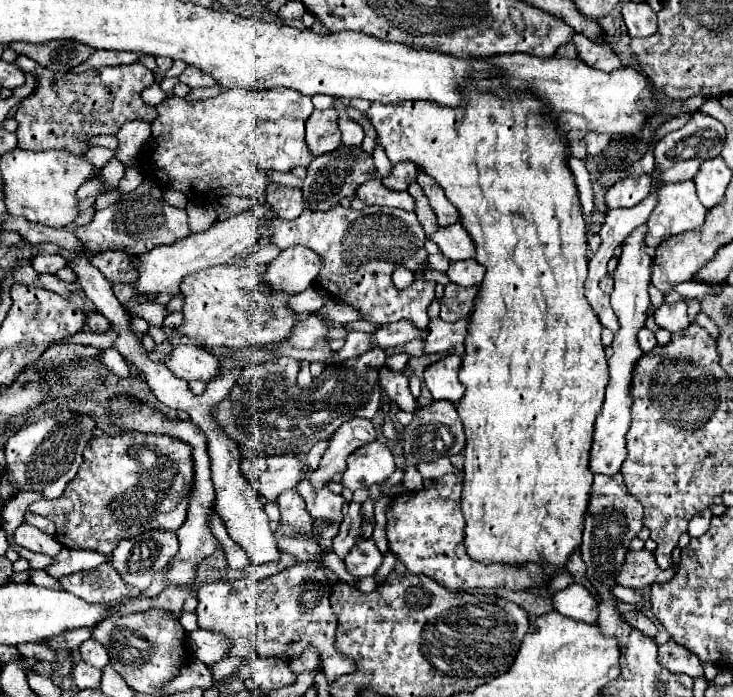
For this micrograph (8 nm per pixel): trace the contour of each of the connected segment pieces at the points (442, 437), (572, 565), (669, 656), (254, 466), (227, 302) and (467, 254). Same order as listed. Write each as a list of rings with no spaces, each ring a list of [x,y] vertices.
[[[434,402],[426,408],[420,408],[416,414],[414,414],[414,420],[404,428],[402,432],[402,440],[400,440],[400,446],[404,450],[404,458],[406,458],[406,474],[404,474],[404,480],[402,484],[408,488],[408,490],[418,490],[422,484],[422,478],[418,478],[418,470],[416,466],[420,462],[430,462],[430,460],[438,460],[438,458],[444,458],[444,456],[454,456],[454,454],[460,454],[464,450],[464,430],[462,430],[462,422],[458,418],[458,412],[456,412],[456,406],[452,402]]]
[[[580,548],[568,558],[568,562],[566,562],[566,570],[576,578],[576,582],[580,582],[580,584],[584,584],[586,588],[591,592],[596,601],[600,602],[600,597],[597,591],[590,584],[589,580],[586,580],[586,576],[584,576],[584,562],[582,562],[582,556],[580,556]]]
[[[672,640],[658,648],[658,662],[676,674],[688,674],[690,678],[700,678],[704,674],[700,660]]]
[[[260,455],[253,458],[245,458],[244,462],[242,462],[242,474],[244,474],[244,478],[246,478],[248,482],[252,482],[252,484],[256,482],[266,468],[266,461],[264,457]]]
[[[232,264],[214,266],[210,270],[200,270],[186,276],[180,285],[186,298],[182,308],[184,324],[178,330],[206,348],[244,348],[254,344],[264,346],[288,336],[296,324],[296,314],[286,308],[286,294],[268,298],[254,292],[256,282],[260,280],[260,272],[264,272],[264,268],[242,270]]]
[[[452,224],[448,228],[438,228],[432,236],[440,252],[448,260],[468,260],[476,256],[476,248],[472,244],[472,238],[460,224]]]

